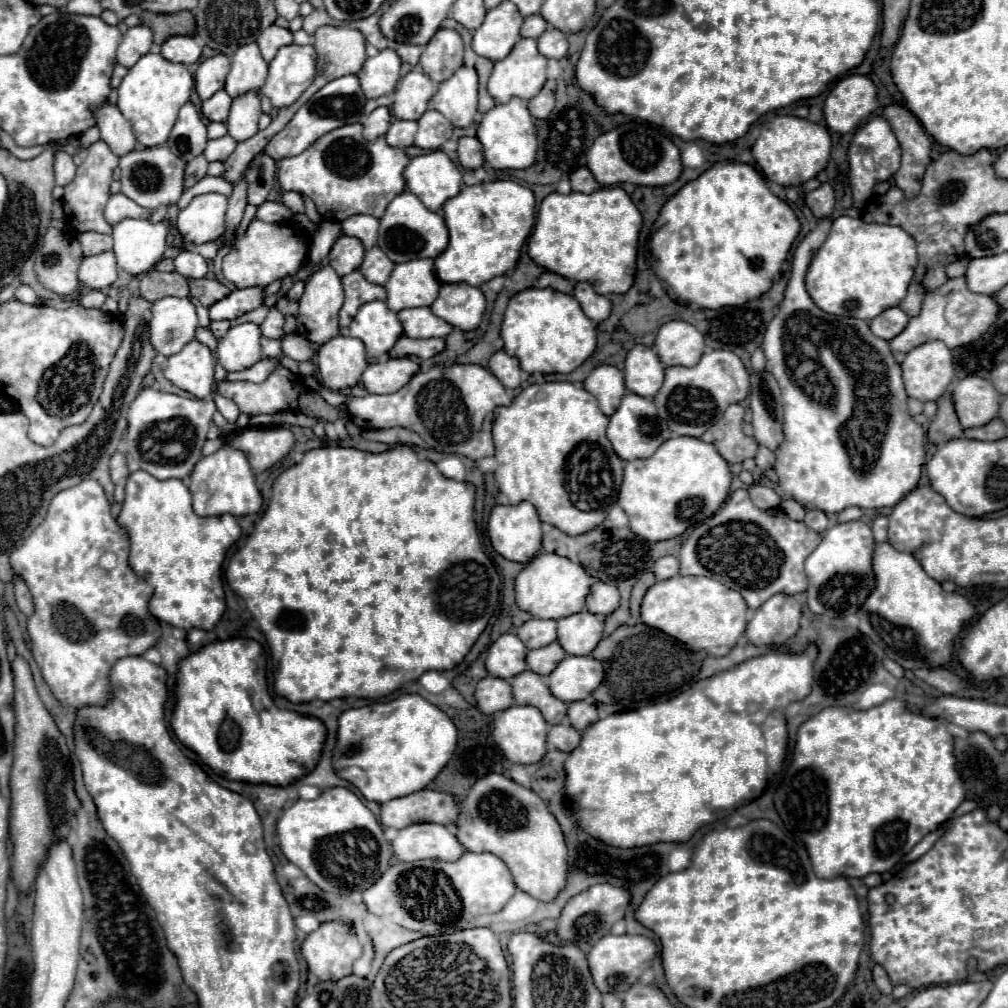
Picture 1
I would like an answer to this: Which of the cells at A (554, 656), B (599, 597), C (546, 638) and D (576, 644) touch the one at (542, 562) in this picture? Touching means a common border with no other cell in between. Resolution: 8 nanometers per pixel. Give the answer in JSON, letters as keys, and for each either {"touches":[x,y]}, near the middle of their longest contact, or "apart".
{"A":"apart","B":{"touches":[587,593]},"C":{"touches":[544,618]},"D":{"touches":[570,615]}}

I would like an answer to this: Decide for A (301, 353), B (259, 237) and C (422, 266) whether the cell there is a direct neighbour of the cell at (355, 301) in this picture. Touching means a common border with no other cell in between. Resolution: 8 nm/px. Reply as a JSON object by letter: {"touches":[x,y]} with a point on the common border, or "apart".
{"A":"apart","B":"apart","C":{"touches":[385,292]}}

